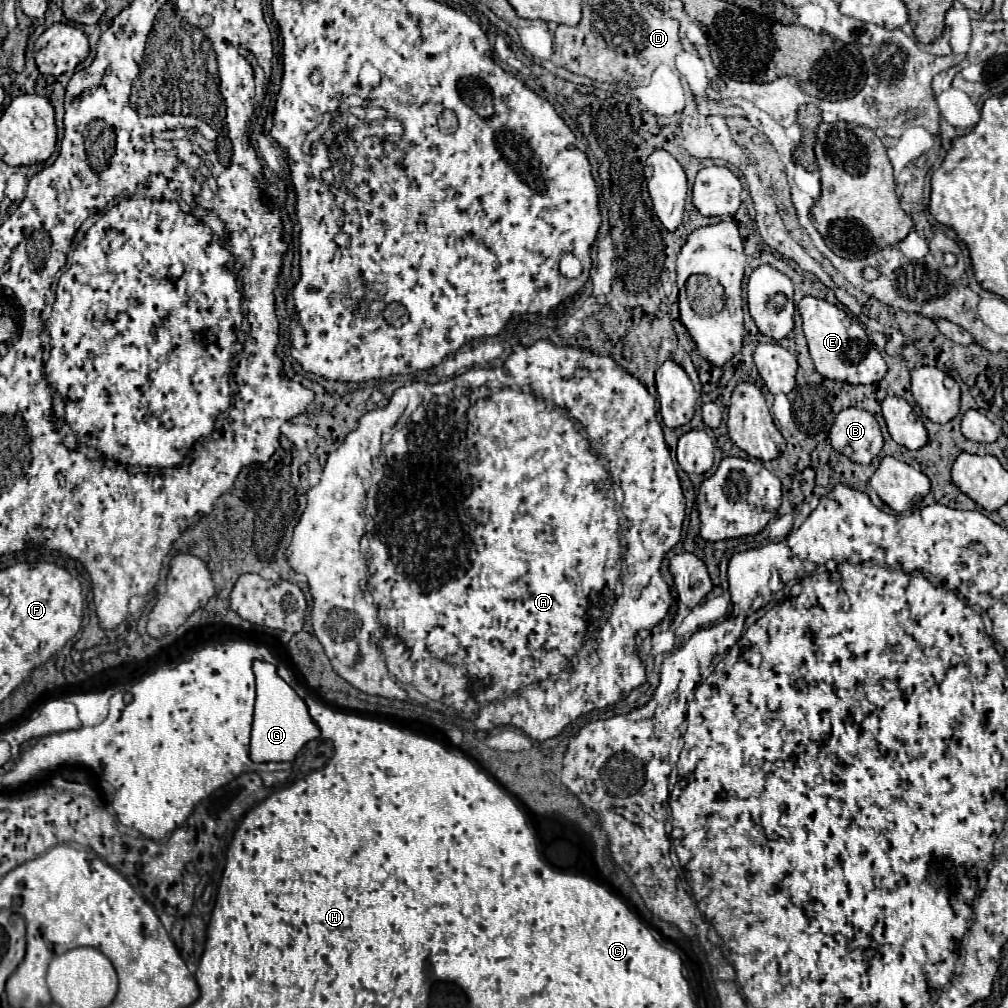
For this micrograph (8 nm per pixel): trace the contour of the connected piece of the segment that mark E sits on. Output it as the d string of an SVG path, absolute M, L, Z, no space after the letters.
M811 295L803 297L797 307L803 319L803 333L807 339L811 359L823 377L845 381L851 385L875 383L885 377L887 365L881 353L875 347L871 347L865 329L853 317L827 303L825 299L815 299Z

